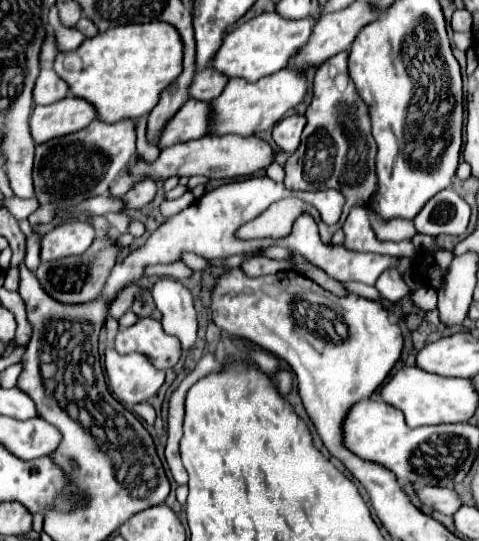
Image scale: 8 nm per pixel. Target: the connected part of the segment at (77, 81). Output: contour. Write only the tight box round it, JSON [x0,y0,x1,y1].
[56,22,182,122]

